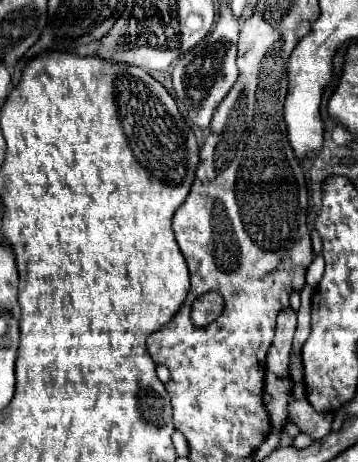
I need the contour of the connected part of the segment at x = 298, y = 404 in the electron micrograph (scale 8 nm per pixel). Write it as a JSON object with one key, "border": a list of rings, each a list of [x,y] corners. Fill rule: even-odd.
{"border":[[[289,394],[287,410],[289,410],[289,420],[295,426],[299,426],[303,434],[309,434],[313,440],[321,440],[331,432],[333,414],[317,414],[315,410],[311,410],[307,398],[293,398],[293,394]]]}

